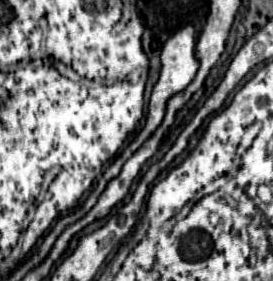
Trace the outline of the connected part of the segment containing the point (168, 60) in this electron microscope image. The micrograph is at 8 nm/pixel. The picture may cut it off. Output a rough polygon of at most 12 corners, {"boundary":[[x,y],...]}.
{"boundary":[[192,26],[162,46],[160,78],[138,136],[102,176],[106,186],[122,164],[154,134],[166,102],[198,70]]}

